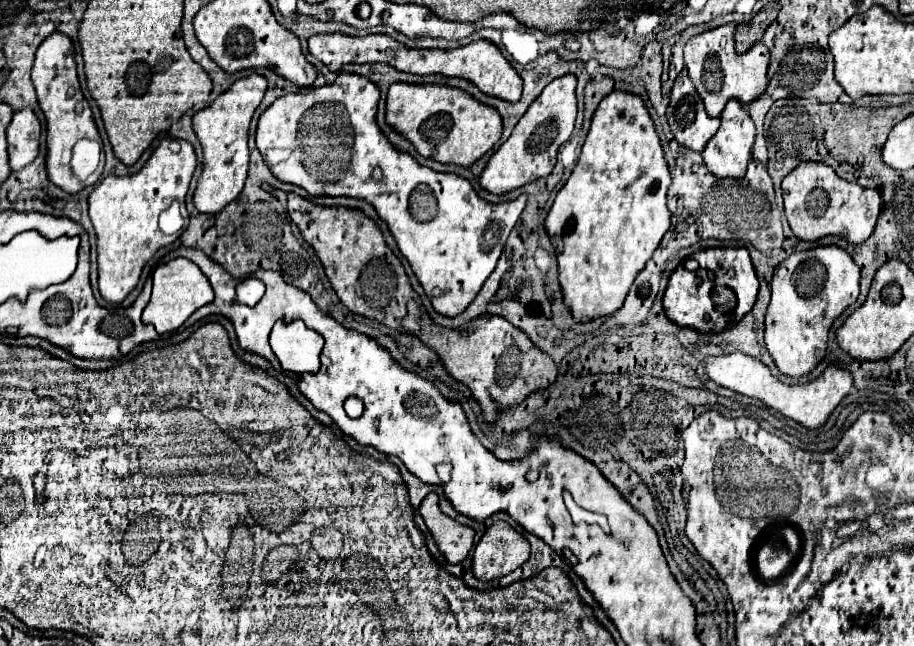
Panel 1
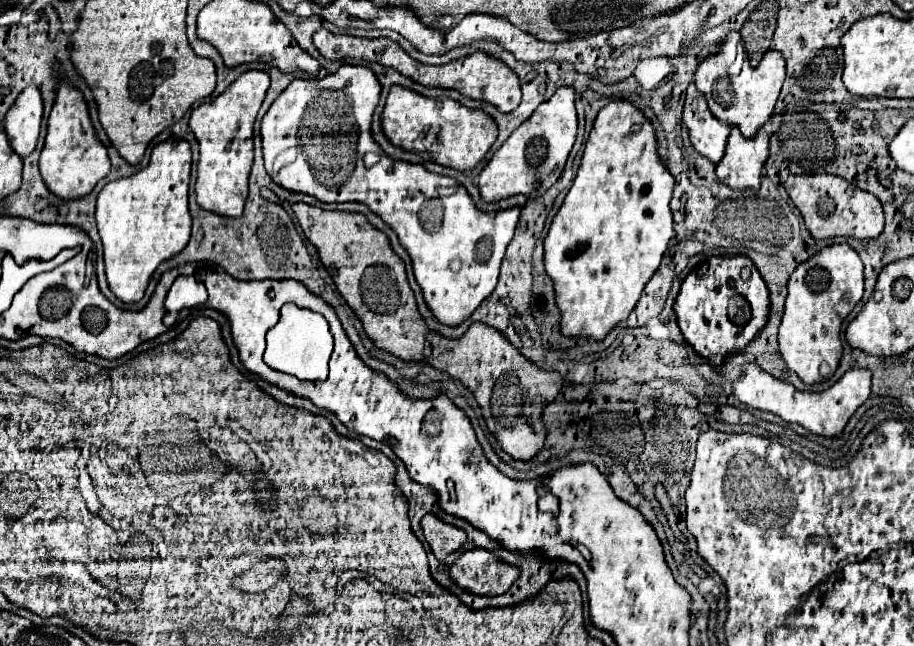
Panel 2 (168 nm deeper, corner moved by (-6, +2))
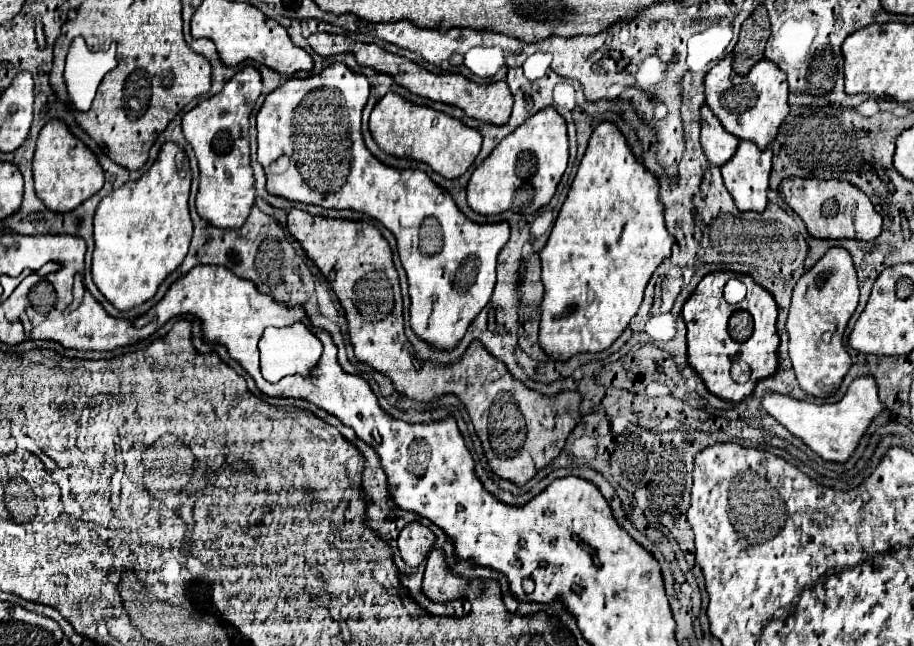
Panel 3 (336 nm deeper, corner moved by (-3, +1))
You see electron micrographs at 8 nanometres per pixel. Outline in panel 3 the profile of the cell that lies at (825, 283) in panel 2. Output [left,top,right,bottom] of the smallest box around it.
[786,247,858,397]

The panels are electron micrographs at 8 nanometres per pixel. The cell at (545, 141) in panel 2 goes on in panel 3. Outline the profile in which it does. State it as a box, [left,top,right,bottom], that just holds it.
[468,107,568,215]

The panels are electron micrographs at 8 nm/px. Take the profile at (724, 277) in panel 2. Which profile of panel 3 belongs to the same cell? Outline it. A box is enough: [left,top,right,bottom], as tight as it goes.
[682,271,780,405]

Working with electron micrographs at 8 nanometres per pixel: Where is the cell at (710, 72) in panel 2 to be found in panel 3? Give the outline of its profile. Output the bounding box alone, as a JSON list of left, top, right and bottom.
[704,55,790,151]

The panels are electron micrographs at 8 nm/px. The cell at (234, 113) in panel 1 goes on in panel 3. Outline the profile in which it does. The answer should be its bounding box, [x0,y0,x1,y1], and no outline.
[182,67,262,227]

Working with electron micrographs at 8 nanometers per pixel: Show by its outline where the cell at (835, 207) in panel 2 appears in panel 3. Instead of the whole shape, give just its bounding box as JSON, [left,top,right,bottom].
[784,179,882,241]

